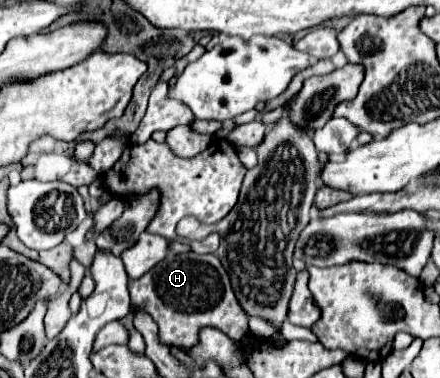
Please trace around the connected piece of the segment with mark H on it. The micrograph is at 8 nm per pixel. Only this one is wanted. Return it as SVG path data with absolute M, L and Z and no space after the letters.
M169 253L153 271L147 271L137 281L129 281L131 295L131 315L147 313L159 327L159 341L167 347L193 347L197 343L197 333L201 327L217 327L235 341L249 343L247 315L239 307L227 271L223 269L217 255Z

